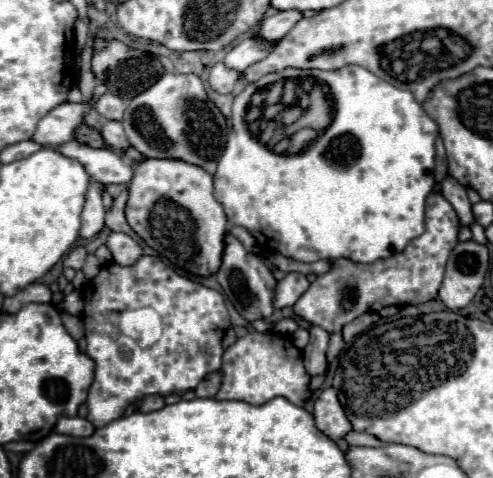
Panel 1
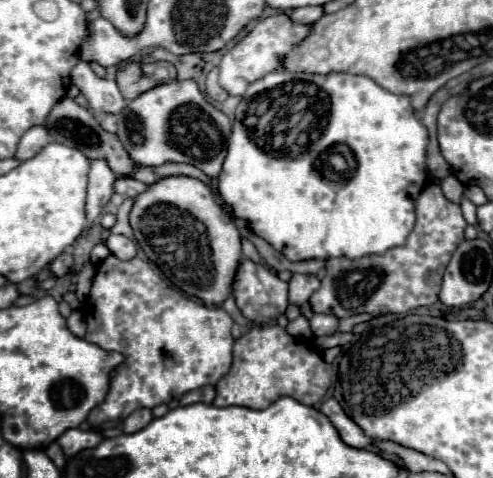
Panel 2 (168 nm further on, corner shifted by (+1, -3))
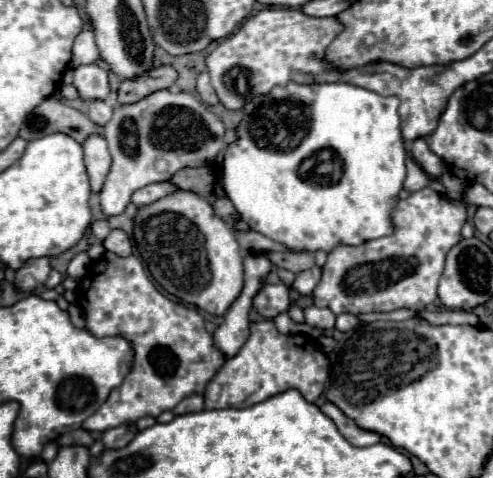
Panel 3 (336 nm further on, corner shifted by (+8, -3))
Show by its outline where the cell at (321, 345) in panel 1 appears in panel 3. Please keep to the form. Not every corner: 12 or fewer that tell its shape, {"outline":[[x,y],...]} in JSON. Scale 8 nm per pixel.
{"outline":[[320,307],[304,309],[306,325],[320,331],[334,329],[336,315]]}

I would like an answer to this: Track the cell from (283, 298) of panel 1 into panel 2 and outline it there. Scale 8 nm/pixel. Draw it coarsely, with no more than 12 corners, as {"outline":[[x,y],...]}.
{"outline":[[295,273],[289,303],[303,305],[319,289],[317,275]]}

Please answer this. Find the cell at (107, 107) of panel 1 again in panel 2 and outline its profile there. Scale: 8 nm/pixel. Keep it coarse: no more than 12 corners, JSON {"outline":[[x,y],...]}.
{"outline":[[85,61],[71,81],[93,111],[119,113],[125,99],[115,79],[95,75]]}

